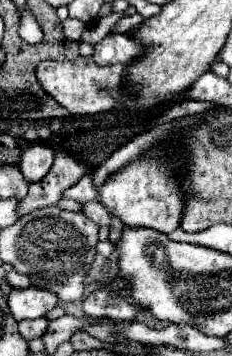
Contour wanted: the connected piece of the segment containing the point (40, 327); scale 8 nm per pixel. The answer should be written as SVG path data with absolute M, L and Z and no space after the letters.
M43 317L43 319L33 319L33 321L21 321L19 329L25 339L35 339L35 337L43 337L43 333L47 331L47 325L49 321Z

